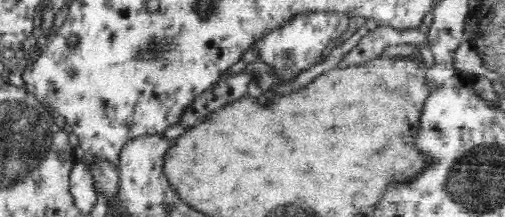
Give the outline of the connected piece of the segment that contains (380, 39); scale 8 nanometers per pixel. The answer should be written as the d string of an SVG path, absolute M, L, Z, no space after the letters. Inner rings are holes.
M379 25L368 31L366 36L359 40L357 46L344 55L339 62L339 68L359 66L377 56L384 55L385 48L388 46L400 44L419 44L419 46L429 48L431 41L429 41L427 33L417 29L399 30L387 25Z

